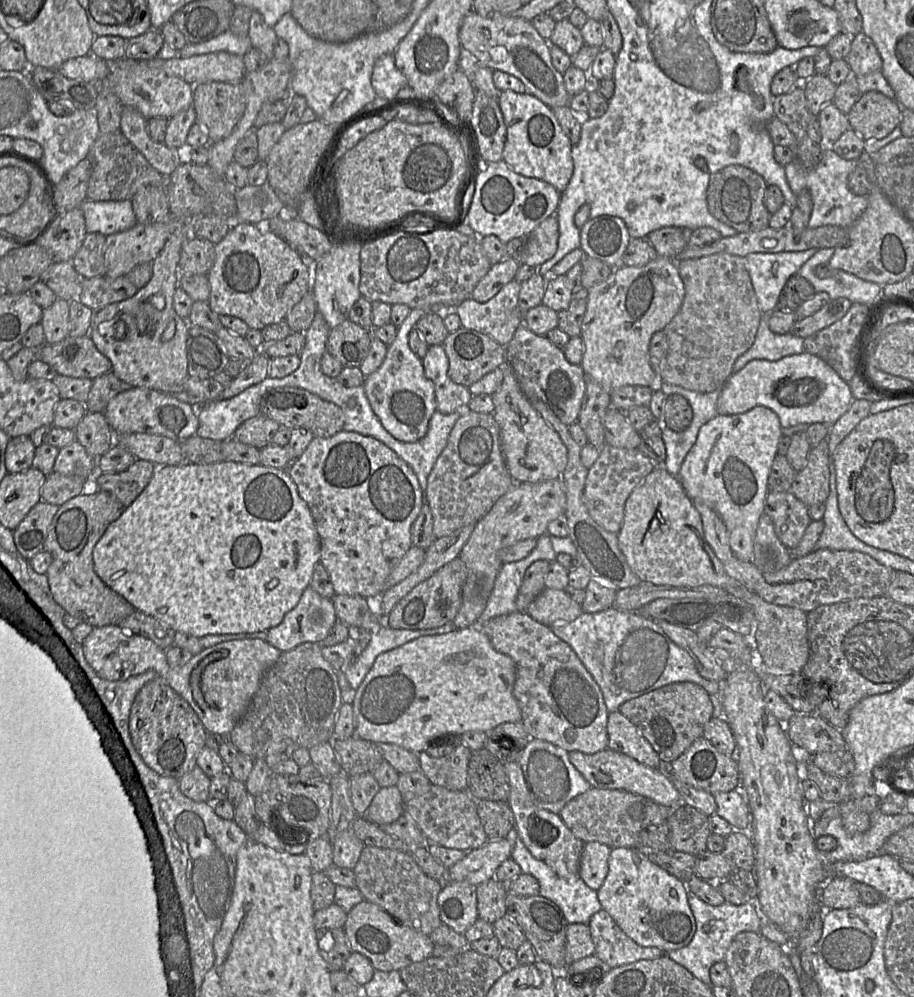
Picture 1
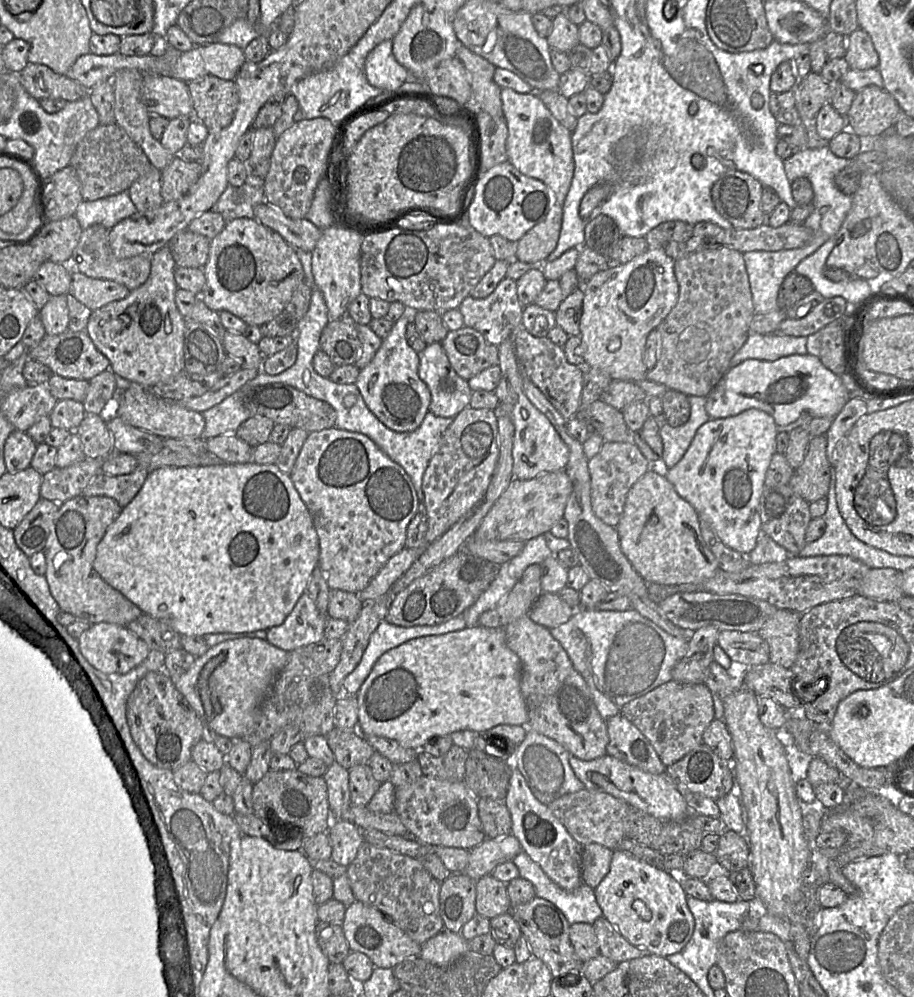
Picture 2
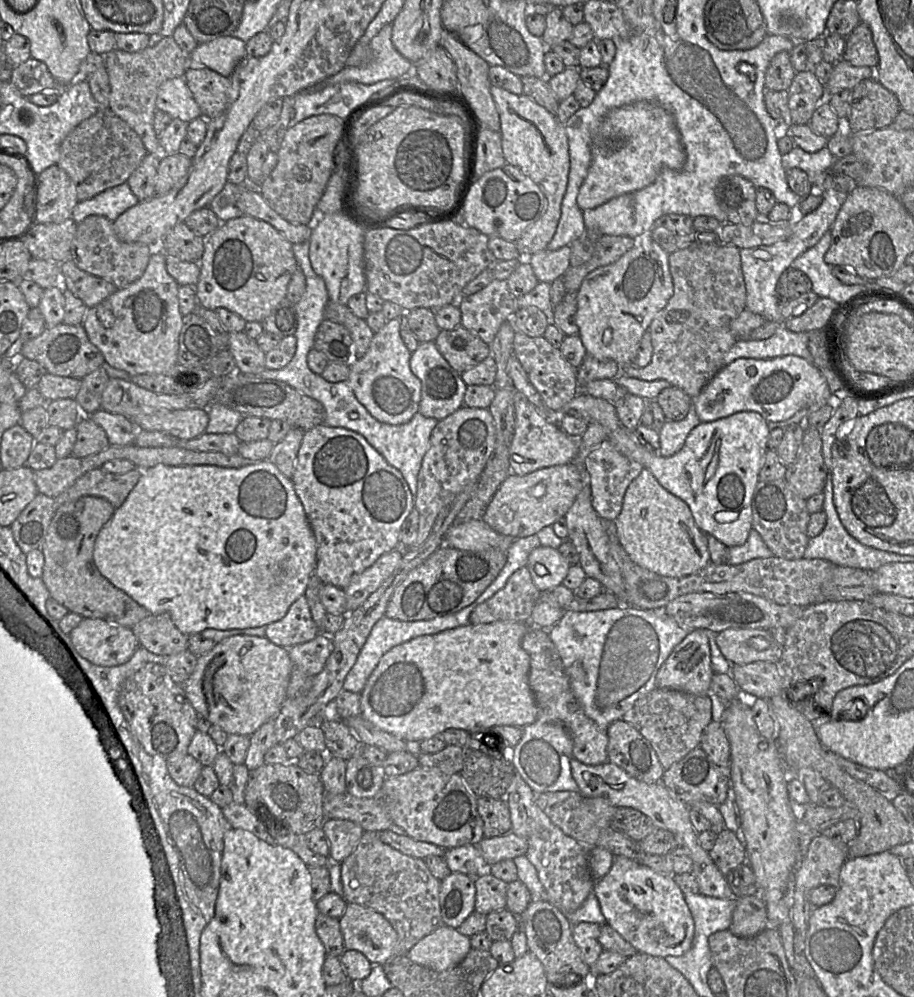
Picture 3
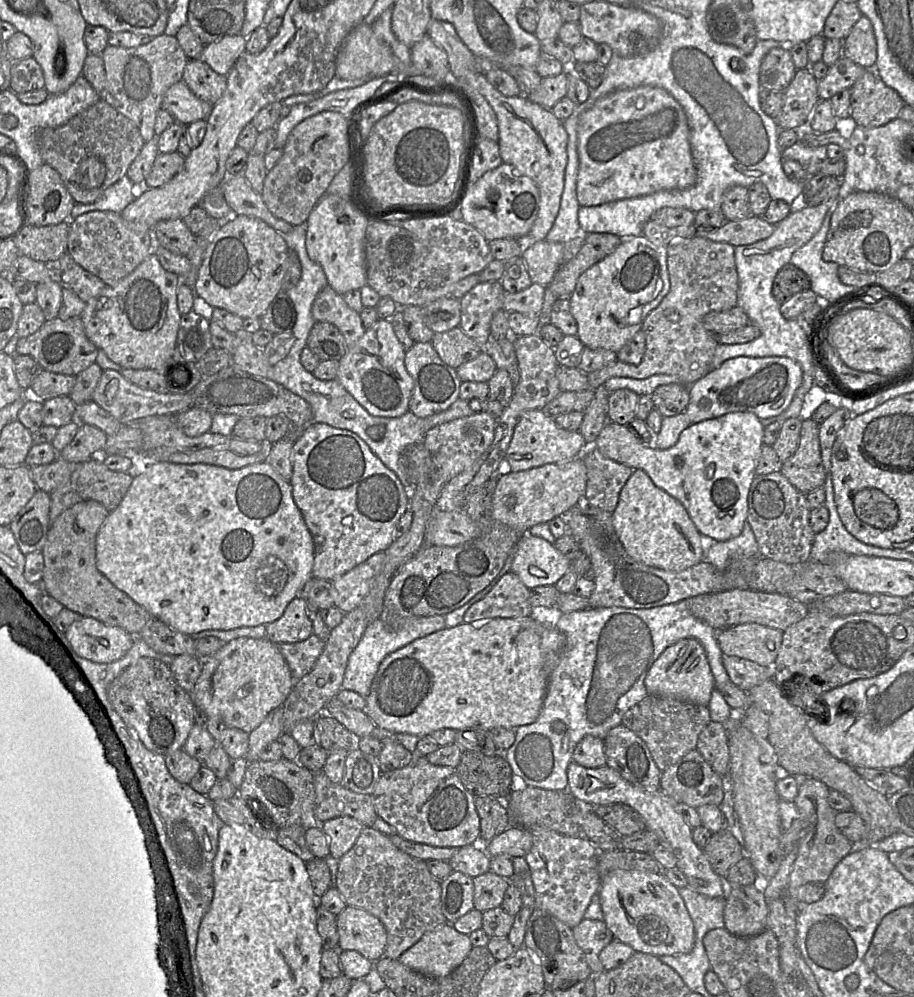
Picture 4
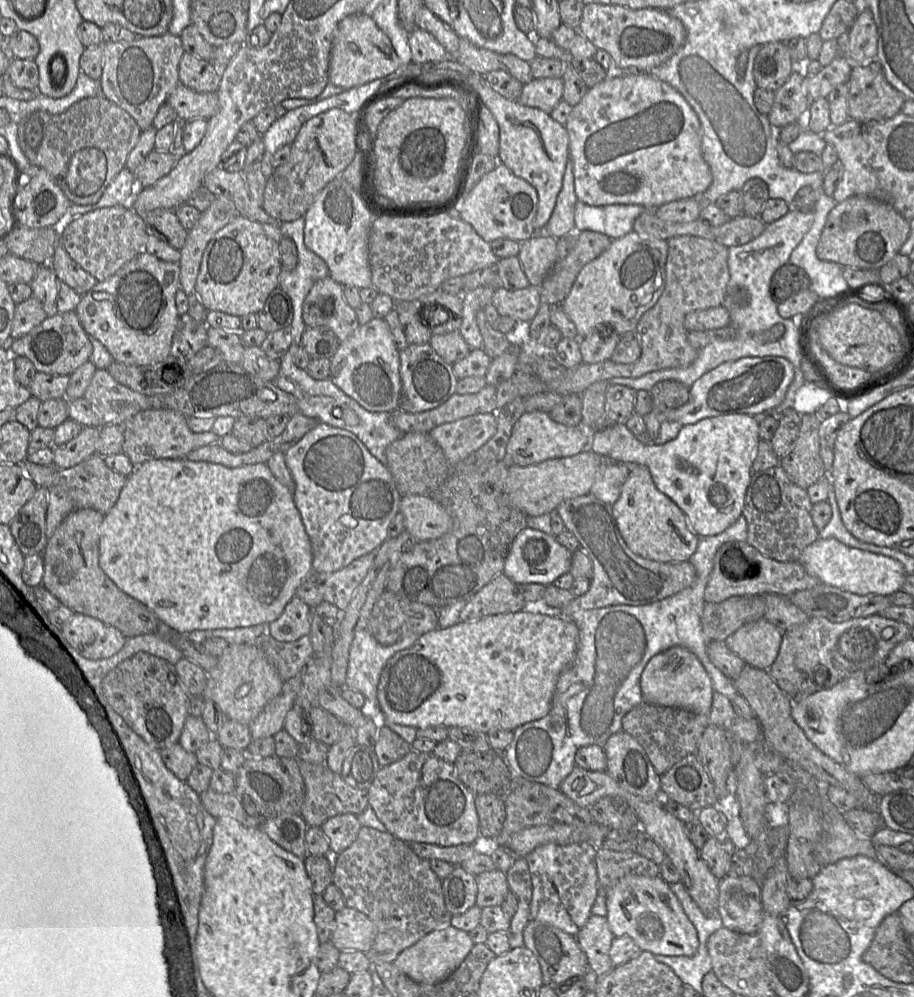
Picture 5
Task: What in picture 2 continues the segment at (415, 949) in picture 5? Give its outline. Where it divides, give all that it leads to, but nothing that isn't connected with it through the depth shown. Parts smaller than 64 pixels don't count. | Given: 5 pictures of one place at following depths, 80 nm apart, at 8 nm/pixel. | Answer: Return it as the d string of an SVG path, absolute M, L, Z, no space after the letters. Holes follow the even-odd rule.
M443 930L423 945L419 957L433 965L445 967L470 950L461 934Z

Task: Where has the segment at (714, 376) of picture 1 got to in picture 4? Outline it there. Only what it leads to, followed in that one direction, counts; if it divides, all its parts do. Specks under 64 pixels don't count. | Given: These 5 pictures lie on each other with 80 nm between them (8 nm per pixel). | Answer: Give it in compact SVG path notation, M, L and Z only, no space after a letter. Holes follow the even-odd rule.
M702 237L677 239L667 246L667 268L670 290L660 304L645 318L641 330L645 335L646 348L638 365L616 361L600 370L587 374L589 389L602 387L612 377L646 379L656 374L677 376L680 384L690 386L707 375L718 346L713 333L703 325L703 318L710 312L727 311L737 306L738 273L735 262L735 247L728 243L714 242Z

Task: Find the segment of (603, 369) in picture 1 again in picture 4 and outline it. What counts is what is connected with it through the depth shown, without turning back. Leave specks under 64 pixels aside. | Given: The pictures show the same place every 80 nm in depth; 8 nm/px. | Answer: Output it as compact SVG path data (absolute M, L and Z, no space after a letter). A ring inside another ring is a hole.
M643 235L623 239L612 254L580 275L569 297L570 311L578 327L577 338L586 348L618 352L635 333L641 330L647 315L660 304L669 290L667 246L656 245Z

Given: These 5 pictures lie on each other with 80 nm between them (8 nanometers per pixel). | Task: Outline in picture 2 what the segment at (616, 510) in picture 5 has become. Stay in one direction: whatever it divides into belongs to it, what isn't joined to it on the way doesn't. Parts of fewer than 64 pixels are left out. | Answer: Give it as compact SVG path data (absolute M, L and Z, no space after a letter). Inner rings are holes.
M660 464L650 468L629 490L619 523L615 527L621 550L646 583L679 585L702 583L718 570L717 561L701 534L701 521L690 503L684 500L666 479Z

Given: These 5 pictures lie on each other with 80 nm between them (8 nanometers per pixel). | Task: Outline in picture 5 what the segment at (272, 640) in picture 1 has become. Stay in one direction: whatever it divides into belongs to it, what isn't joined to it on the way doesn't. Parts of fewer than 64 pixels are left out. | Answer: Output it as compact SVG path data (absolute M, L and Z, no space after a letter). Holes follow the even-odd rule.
M294 596L281 616L269 624L269 634L281 642L292 642L310 633L310 610L299 597Z

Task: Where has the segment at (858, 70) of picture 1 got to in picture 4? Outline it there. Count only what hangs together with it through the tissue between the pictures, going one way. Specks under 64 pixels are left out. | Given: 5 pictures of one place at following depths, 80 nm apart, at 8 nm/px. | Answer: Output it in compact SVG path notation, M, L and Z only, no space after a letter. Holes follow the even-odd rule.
M862 15L843 40L843 55L852 62L873 69L877 60L877 44L873 26L868 17Z

